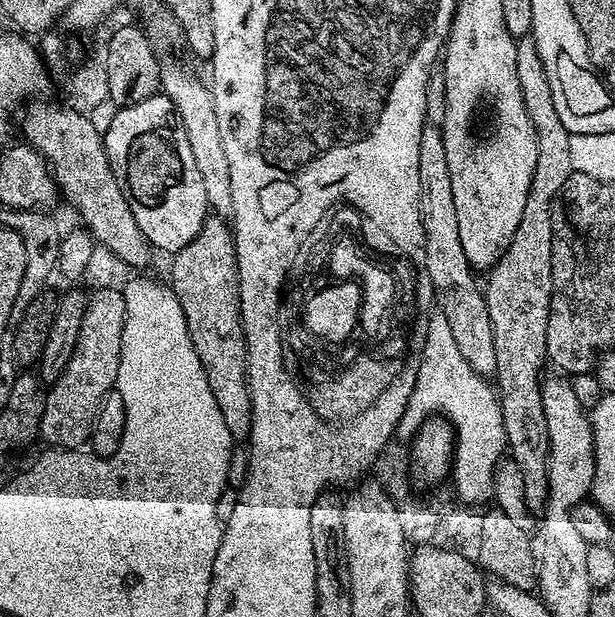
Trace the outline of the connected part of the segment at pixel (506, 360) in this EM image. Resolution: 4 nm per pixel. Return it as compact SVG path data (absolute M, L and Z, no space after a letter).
M531 36L516 39L516 44L515 73L519 75L523 104L531 116L531 124L535 130L537 159L535 172L531 176L531 188L527 192L527 208L523 208L523 220L519 220L519 228L515 228L515 234L501 253L501 259L488 271L489 283L484 283L483 291L487 313L491 318L491 331L497 354L495 389L498 398L501 399L507 450L523 474L527 510L541 512L544 511L545 502L549 498L549 437L541 399L543 381L541 365L546 365L547 362L545 337L553 304L553 227L555 225L553 202L555 206L562 188L567 184L569 175L574 173L574 169L571 164L570 132L563 124L563 120L559 120L559 112L555 112L555 96L551 96L551 80L547 80L547 68L539 56L539 48Z

